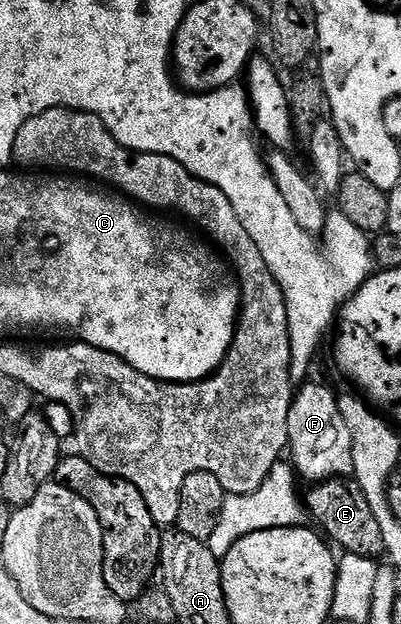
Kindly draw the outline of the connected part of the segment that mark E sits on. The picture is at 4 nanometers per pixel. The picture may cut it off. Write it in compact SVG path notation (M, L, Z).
M353 479L320 481L311 489L314 490L304 497L309 516L313 520L314 517L318 520L317 528L335 546L338 544L343 554L373 559L381 558L385 554L384 534L380 531L380 523L376 523L376 515L372 515L372 507L368 507L368 499L364 499L364 491L360 491L360 487Z

